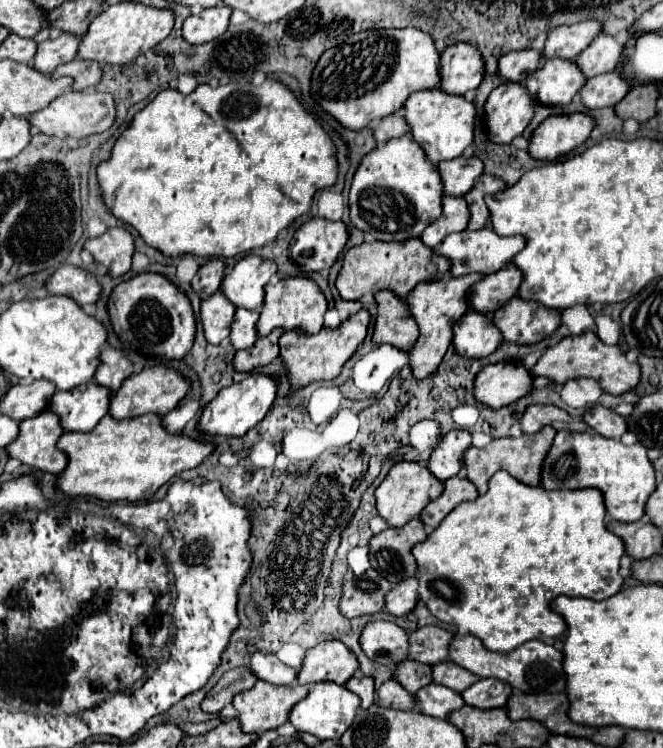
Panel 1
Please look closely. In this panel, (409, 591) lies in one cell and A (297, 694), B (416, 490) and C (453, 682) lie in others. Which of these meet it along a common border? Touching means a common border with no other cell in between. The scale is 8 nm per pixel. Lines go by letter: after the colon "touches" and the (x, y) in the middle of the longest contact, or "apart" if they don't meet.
A: apart
B: apart
C: apart

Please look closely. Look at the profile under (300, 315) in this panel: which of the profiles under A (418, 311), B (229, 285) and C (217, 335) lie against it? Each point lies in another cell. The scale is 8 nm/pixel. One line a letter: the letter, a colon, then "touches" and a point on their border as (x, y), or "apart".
A: apart
B: touches (263, 291)
C: apart

